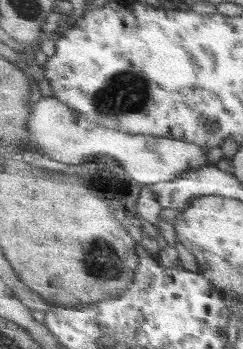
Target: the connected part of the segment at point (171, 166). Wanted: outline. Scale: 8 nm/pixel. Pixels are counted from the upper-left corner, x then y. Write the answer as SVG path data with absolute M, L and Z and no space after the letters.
M54 96L42 98L37 103L36 112L31 116L29 129L36 135L36 141L40 146L39 154L50 155L49 158L56 161L78 165L78 163L90 161L90 157L98 153L110 153L120 159L136 181L141 181L148 186L174 181L184 174L212 165L206 159L208 149L202 148L198 143L109 129L81 115Z

